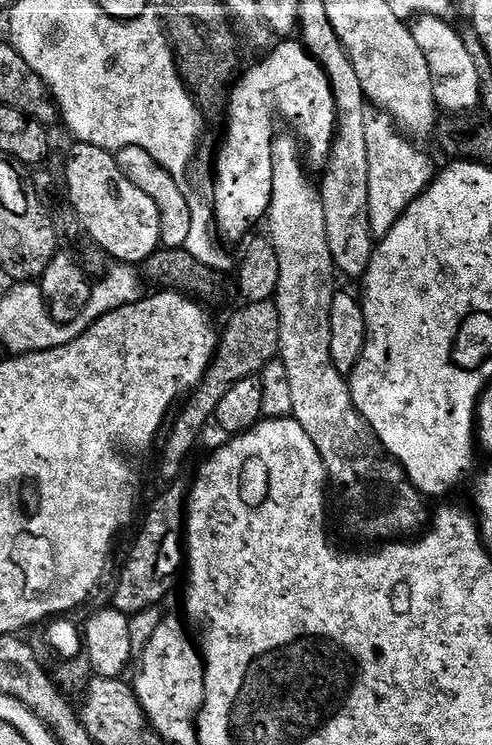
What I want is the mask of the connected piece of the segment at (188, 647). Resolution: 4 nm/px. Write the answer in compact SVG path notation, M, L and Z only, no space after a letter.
M168 616L152 632L148 649L139 653L140 669L136 672L134 687L136 696L152 720L170 721L185 727L197 719L202 705L202 685L205 683L205 661L201 649L188 637L184 629L185 621L176 616Z

